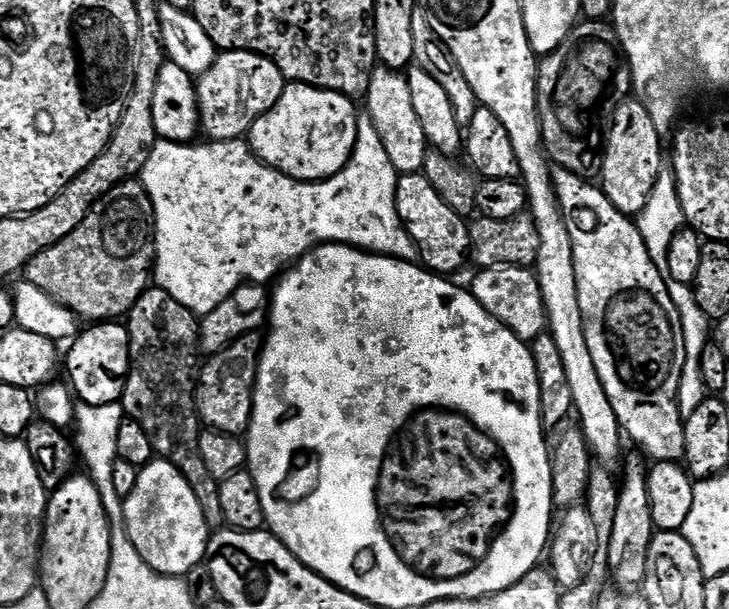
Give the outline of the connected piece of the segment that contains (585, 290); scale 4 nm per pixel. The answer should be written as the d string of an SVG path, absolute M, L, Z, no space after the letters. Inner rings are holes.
M556 166L552 171L552 189L556 191L556 201L560 207L561 214L564 215L566 230L570 230L570 242L574 250L574 274L578 288L578 306L582 310L582 326L584 327L584 337L586 338L586 347L590 350L590 358L594 358L594 370L598 370L598 378L602 380L602 390L606 390L606 398L610 398L610 406L614 406L614 414L620 423L621 433L628 436L645 452L648 456L653 456L653 461L675 460L677 462L684 460L684 422L685 417L680 416L680 404L676 401L676 395L680 392L680 383L684 380L684 368L688 364L686 350L683 348L683 326L680 321L680 312L676 308L675 295L666 279L665 273L651 260L650 252L645 242L642 240L642 234L639 233L633 217L624 216L616 207L610 198L606 198L603 187L592 185L591 179L575 176L569 168Z

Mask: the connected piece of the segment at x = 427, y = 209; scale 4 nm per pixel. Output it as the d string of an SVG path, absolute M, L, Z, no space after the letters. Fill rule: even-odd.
M405 172L396 182L396 205L398 218L404 229L410 234L418 253L418 260L430 272L445 278L451 277L470 260L472 247L468 230L469 221L465 217L454 214L446 202L442 202L438 190L430 186L430 182L420 172Z

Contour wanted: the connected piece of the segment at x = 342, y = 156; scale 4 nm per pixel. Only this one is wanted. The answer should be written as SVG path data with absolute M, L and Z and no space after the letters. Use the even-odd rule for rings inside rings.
M295 82L289 83L282 98L278 98L278 102L274 102L274 106L266 110L262 118L253 122L251 130L246 134L248 146L263 164L290 178L309 182L328 180L348 165L348 159L356 151L358 111L356 112L355 106L357 105L354 100L341 92Z

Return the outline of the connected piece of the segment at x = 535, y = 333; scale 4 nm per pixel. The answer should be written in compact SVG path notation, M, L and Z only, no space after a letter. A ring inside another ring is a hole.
M495 264L489 268L480 268L470 283L470 291L478 302L492 316L498 318L514 333L519 340L531 342L540 336L546 328L542 290L538 278L531 267L522 264Z

